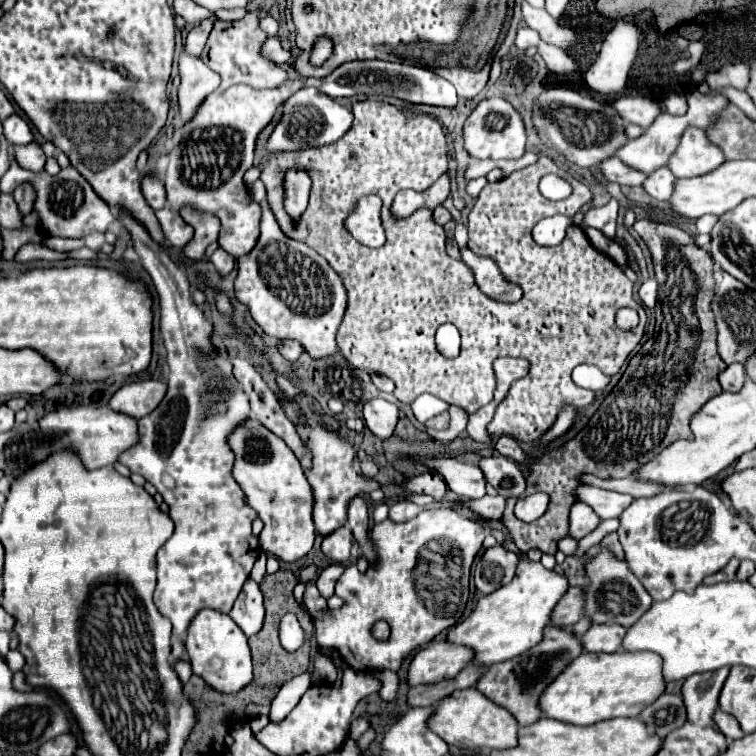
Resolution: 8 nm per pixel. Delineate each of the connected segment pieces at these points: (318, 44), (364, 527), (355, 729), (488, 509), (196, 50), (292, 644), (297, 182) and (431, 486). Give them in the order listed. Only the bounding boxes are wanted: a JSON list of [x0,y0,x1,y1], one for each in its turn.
[[310,36,334,66],[346,496,376,564],[350,718,370,740],[458,494,506,519],[186,20,212,56],[280,613,304,652],[284,170,310,220],[400,472,446,502]]

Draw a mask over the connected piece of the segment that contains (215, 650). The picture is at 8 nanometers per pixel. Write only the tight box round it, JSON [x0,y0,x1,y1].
[186,608,252,692]

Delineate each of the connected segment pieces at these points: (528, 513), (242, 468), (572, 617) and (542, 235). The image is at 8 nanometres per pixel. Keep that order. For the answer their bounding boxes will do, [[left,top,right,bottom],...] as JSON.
[[514,492,550,522],[228,418,316,562],[552,586,582,628],[534,216,574,246]]

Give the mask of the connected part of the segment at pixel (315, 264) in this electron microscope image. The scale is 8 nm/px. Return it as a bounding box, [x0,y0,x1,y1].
[236,200,346,358]

